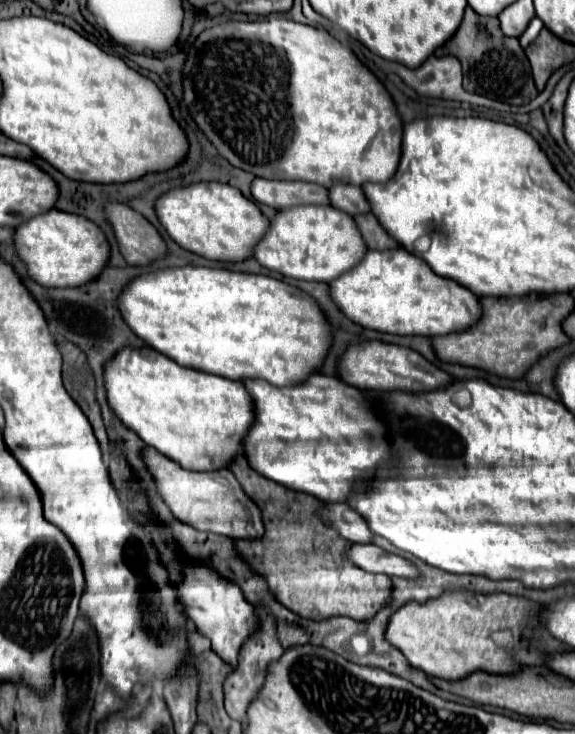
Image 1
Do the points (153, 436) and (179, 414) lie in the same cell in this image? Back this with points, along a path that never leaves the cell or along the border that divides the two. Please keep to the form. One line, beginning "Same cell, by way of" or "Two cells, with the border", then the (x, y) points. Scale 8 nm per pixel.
Same cell, by way of (160, 417)

